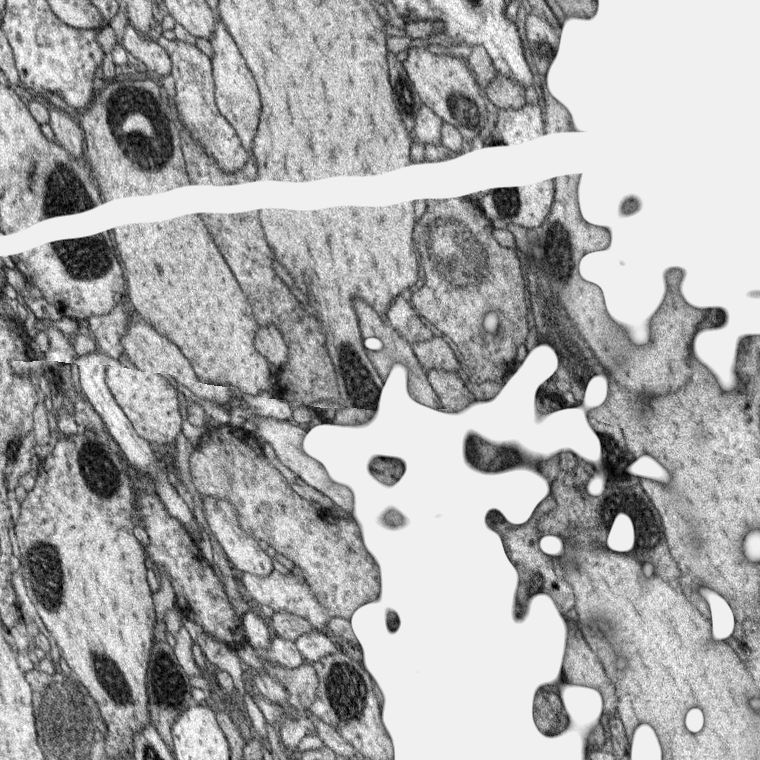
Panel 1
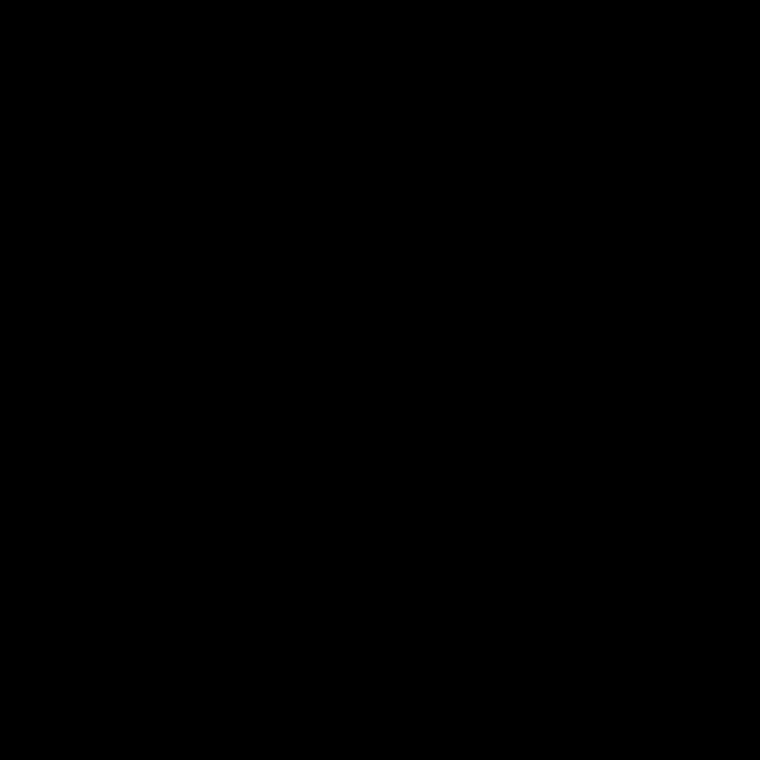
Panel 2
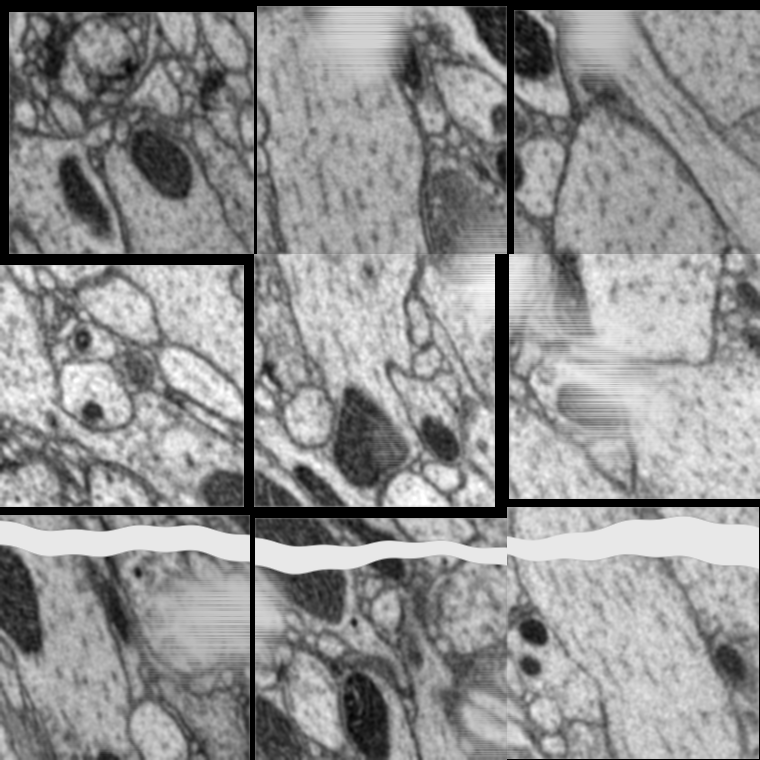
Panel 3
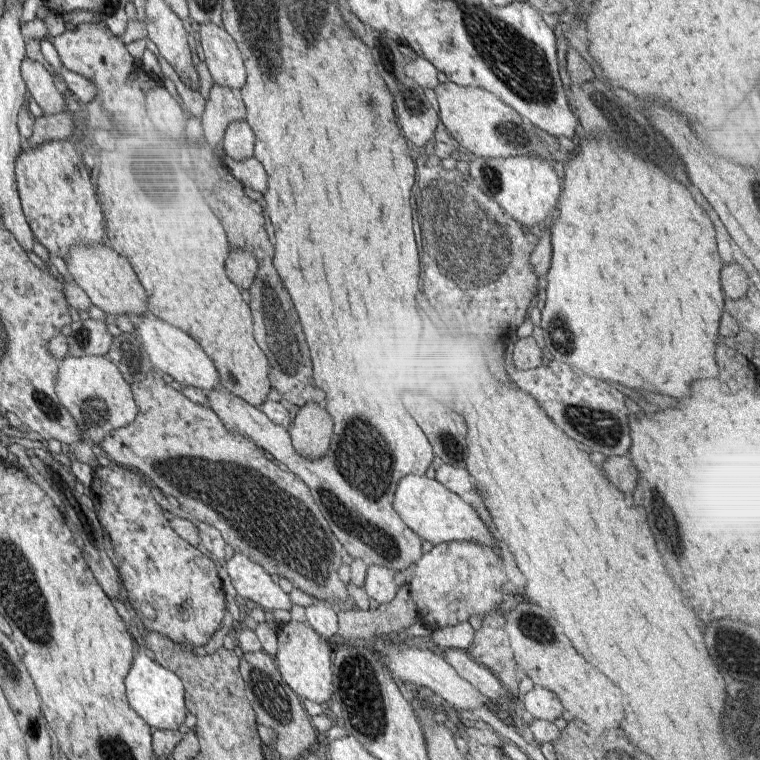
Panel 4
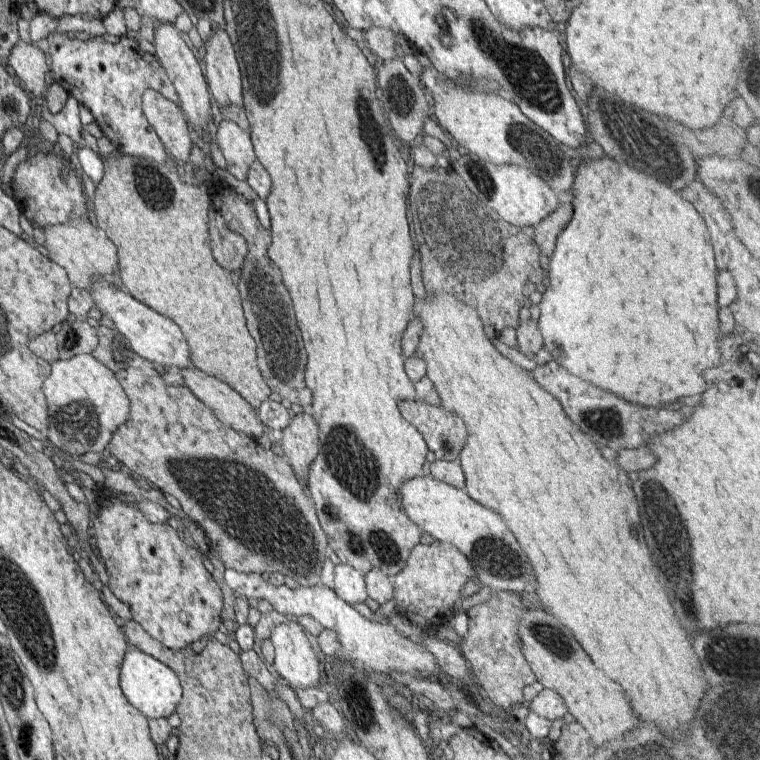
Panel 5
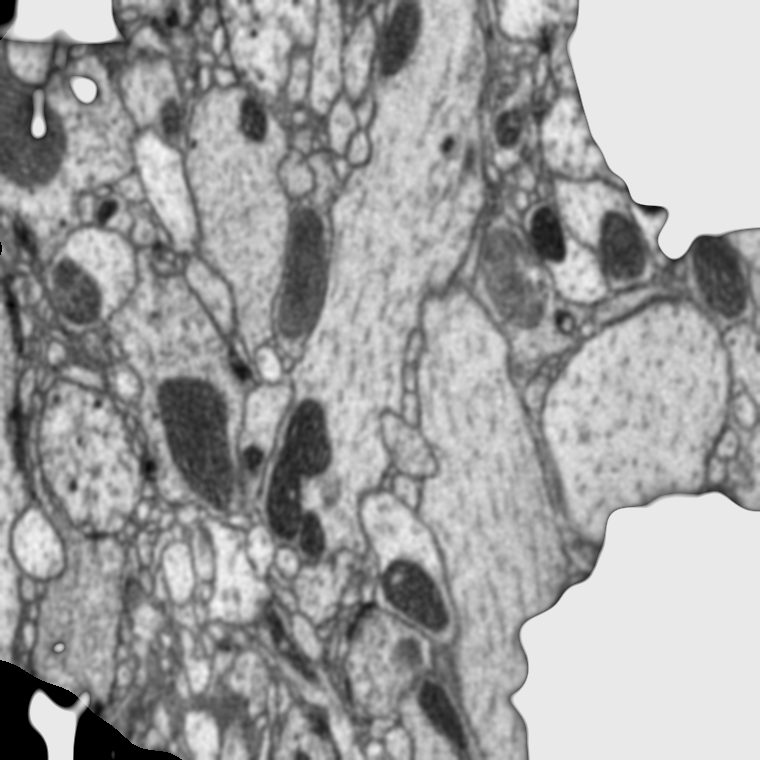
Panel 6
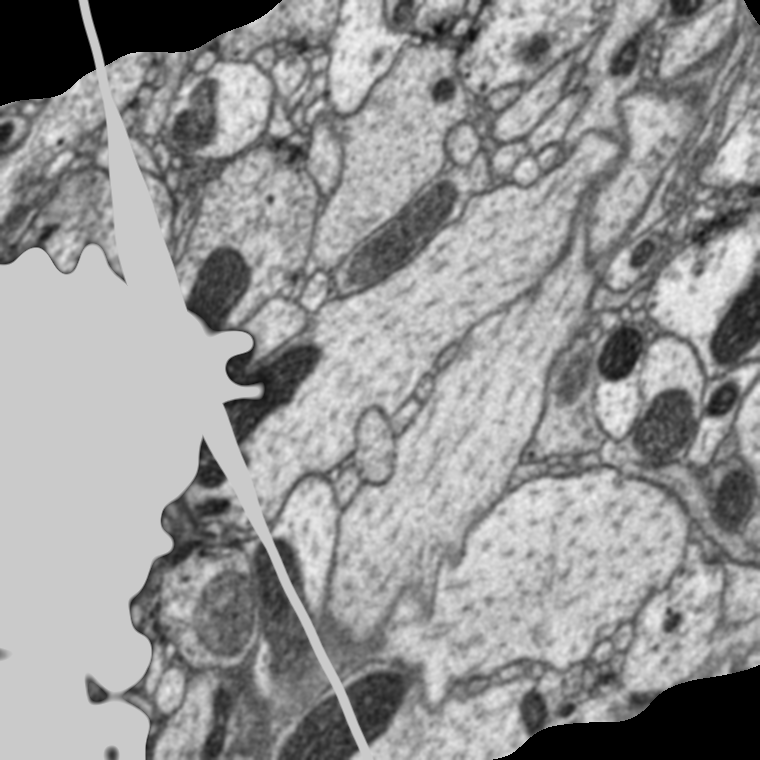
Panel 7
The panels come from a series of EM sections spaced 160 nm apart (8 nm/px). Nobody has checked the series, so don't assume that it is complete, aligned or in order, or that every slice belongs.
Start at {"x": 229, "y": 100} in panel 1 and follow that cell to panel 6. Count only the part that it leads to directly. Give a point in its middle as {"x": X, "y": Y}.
{"x": 341, "y": 123}

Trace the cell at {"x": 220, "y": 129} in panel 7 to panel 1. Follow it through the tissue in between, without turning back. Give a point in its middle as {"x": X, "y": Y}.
{"x": 151, "y": 400}

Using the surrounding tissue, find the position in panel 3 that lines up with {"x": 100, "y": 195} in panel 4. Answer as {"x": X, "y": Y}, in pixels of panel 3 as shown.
{"x": 108, "y": 198}

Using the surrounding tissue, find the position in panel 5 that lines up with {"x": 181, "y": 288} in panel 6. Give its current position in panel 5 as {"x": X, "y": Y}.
{"x": 161, "y": 381}

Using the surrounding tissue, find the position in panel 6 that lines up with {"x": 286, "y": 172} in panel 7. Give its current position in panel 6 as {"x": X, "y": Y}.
{"x": 168, "y": 289}

